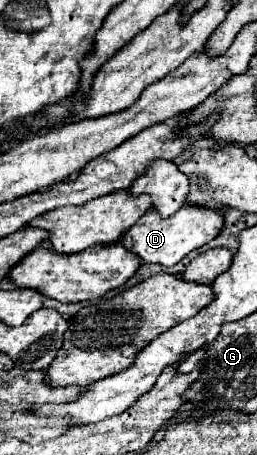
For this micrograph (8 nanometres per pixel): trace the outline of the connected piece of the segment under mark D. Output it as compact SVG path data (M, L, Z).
M185 205L175 215L163 219L163 217L159 217L159 213L155 209L149 209L133 225L133 229L129 229L125 233L125 237L121 237L121 243L129 251L139 255L139 259L143 263L161 263L161 265L169 267L169 265L179 263L193 249L199 249L199 247L207 245L211 239L215 239L225 225L223 213L225 213L225 209L199 209L199 205Z

